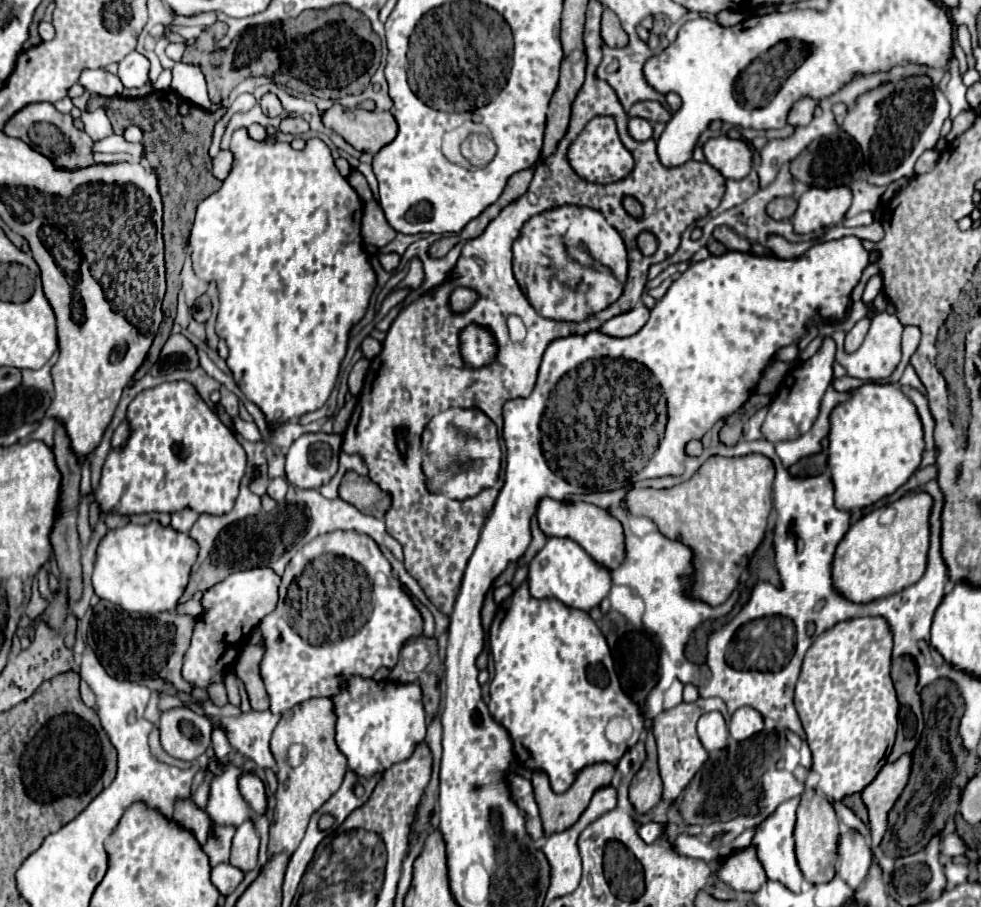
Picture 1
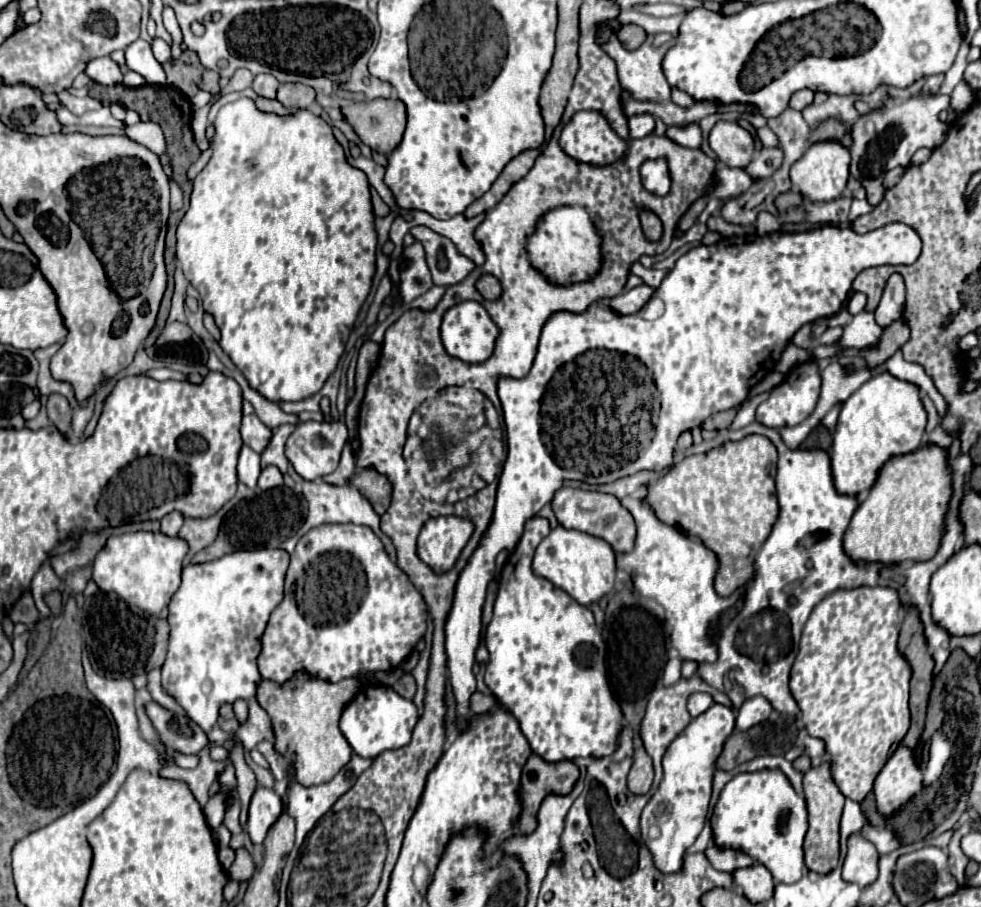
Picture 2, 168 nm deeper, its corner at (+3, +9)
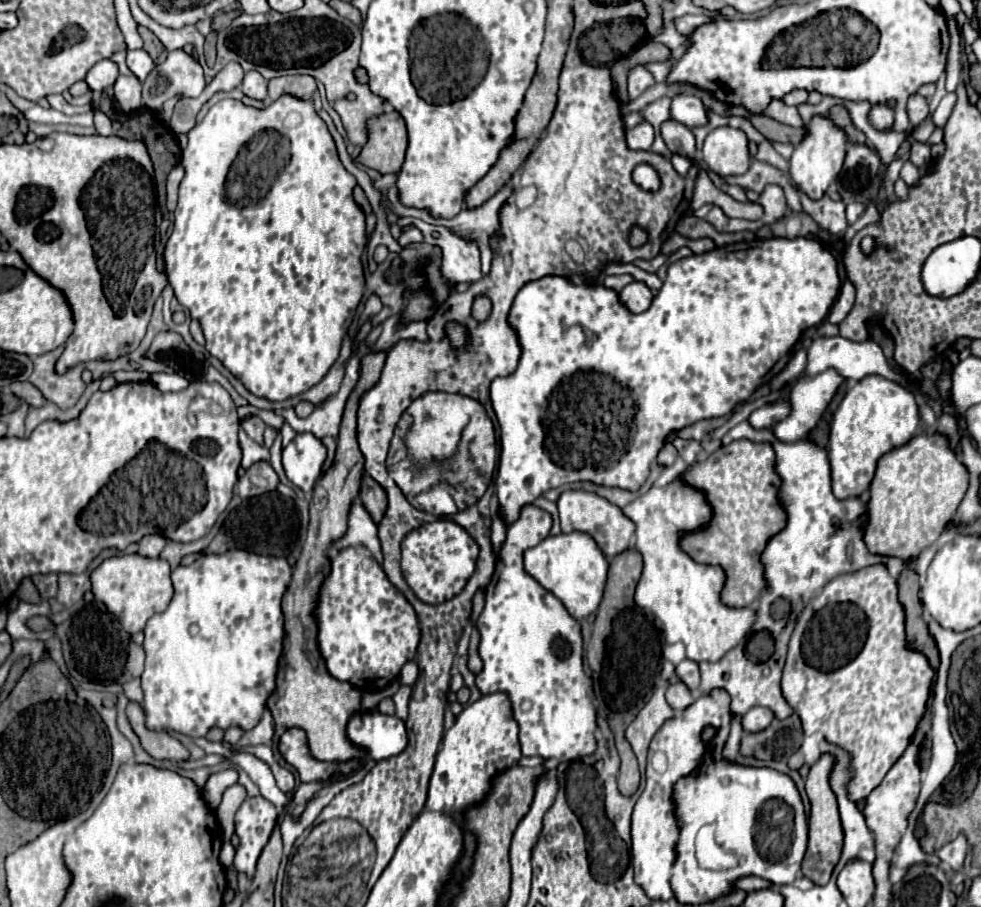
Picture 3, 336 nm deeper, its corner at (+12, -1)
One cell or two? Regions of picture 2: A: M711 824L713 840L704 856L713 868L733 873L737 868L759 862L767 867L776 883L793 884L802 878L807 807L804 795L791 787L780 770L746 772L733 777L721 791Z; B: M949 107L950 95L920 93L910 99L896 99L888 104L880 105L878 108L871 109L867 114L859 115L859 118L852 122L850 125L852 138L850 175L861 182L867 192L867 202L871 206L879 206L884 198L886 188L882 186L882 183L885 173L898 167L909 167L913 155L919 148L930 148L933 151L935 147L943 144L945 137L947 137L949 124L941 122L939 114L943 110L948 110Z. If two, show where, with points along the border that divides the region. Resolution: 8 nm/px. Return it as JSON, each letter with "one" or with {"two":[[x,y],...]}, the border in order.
{"A":{"two":[[712,843],[740,849],[754,861]]},"B":"one"}

